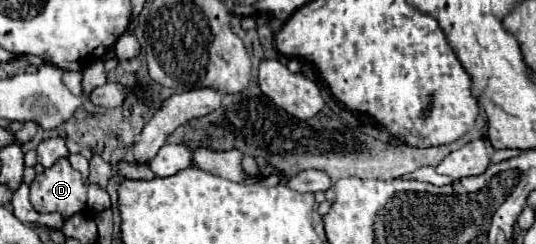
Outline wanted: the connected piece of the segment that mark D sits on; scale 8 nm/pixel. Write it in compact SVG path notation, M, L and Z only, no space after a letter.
M59 159L51 169L45 169L41 175L33 179L31 187L31 203L39 213L53 213L59 211L65 219L83 211L87 205L87 181L81 177L79 171L71 167L67 159Z

